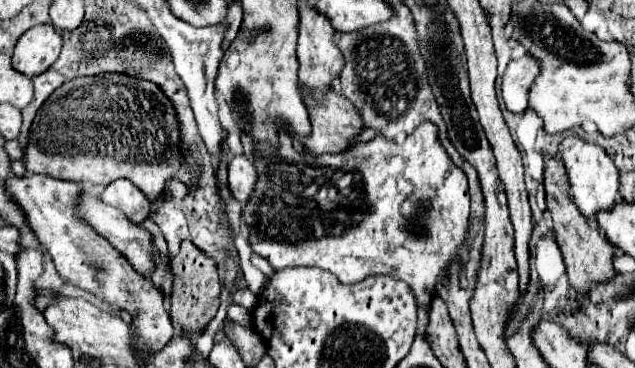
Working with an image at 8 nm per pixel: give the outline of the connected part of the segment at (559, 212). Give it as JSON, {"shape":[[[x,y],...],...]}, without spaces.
{"shape":[[[545,154],[545,172],[543,172],[543,186],[545,186],[545,198],[547,198],[547,210],[551,212],[553,220],[553,232],[555,240],[563,252],[563,262],[565,262],[565,272],[577,290],[585,292],[597,282],[607,282],[613,278],[615,268],[611,264],[613,258],[613,246],[607,242],[605,236],[601,236],[599,228],[593,226],[581,212],[577,210],[575,204],[565,198],[565,166],[555,156]]]}

